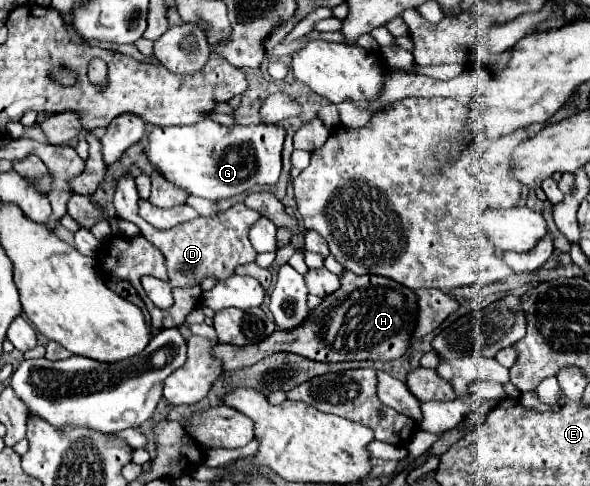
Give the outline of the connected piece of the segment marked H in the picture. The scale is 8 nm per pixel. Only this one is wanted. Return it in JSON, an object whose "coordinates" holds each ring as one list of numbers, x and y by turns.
{"coordinates":[[344,270,340,282,342,286,336,292,326,296,322,304,310,310,308,320,304,320,300,328,292,328,292,332,276,330,272,336,252,346,232,346,220,342,212,346,212,356,222,362,224,370,236,370,256,364,274,352,294,352,320,362,396,360,406,354,412,344,412,330,416,328,418,320,418,316,414,316,418,314,416,294,384,276,356,276,348,270]]}

